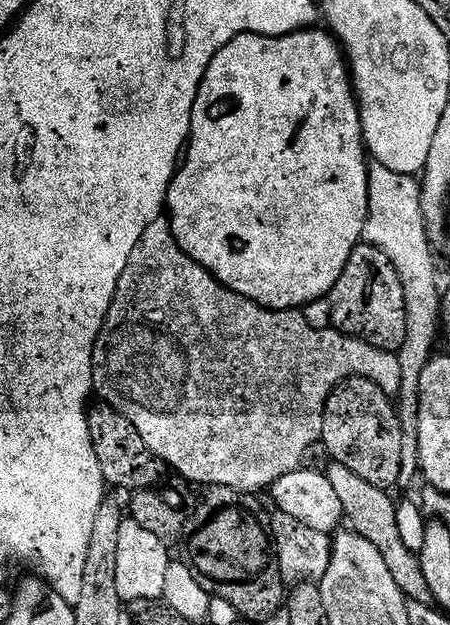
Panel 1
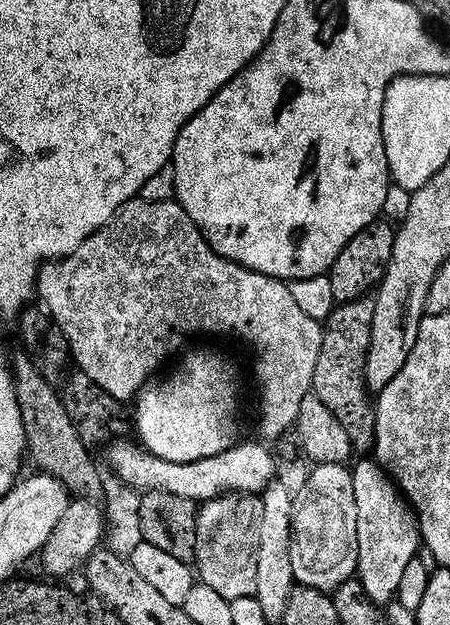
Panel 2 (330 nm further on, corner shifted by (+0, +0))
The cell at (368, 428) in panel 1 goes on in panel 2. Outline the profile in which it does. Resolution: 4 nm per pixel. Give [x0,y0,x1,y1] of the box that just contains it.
[312,298,376,454]

